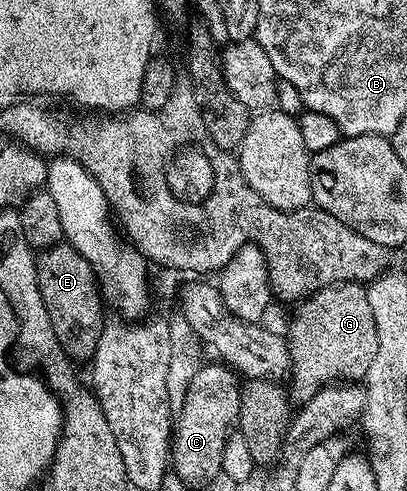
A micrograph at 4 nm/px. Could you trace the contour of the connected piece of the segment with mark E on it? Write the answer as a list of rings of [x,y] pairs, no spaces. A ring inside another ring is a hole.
[[[61,243],[51,245],[36,258],[38,271],[38,291],[42,291],[42,299],[46,303],[46,311],[50,311],[50,323],[54,323],[54,335],[62,347],[62,351],[73,362],[87,362],[98,347],[98,339],[102,335],[106,318],[100,310],[102,289],[92,264],[74,248],[73,245]]]

